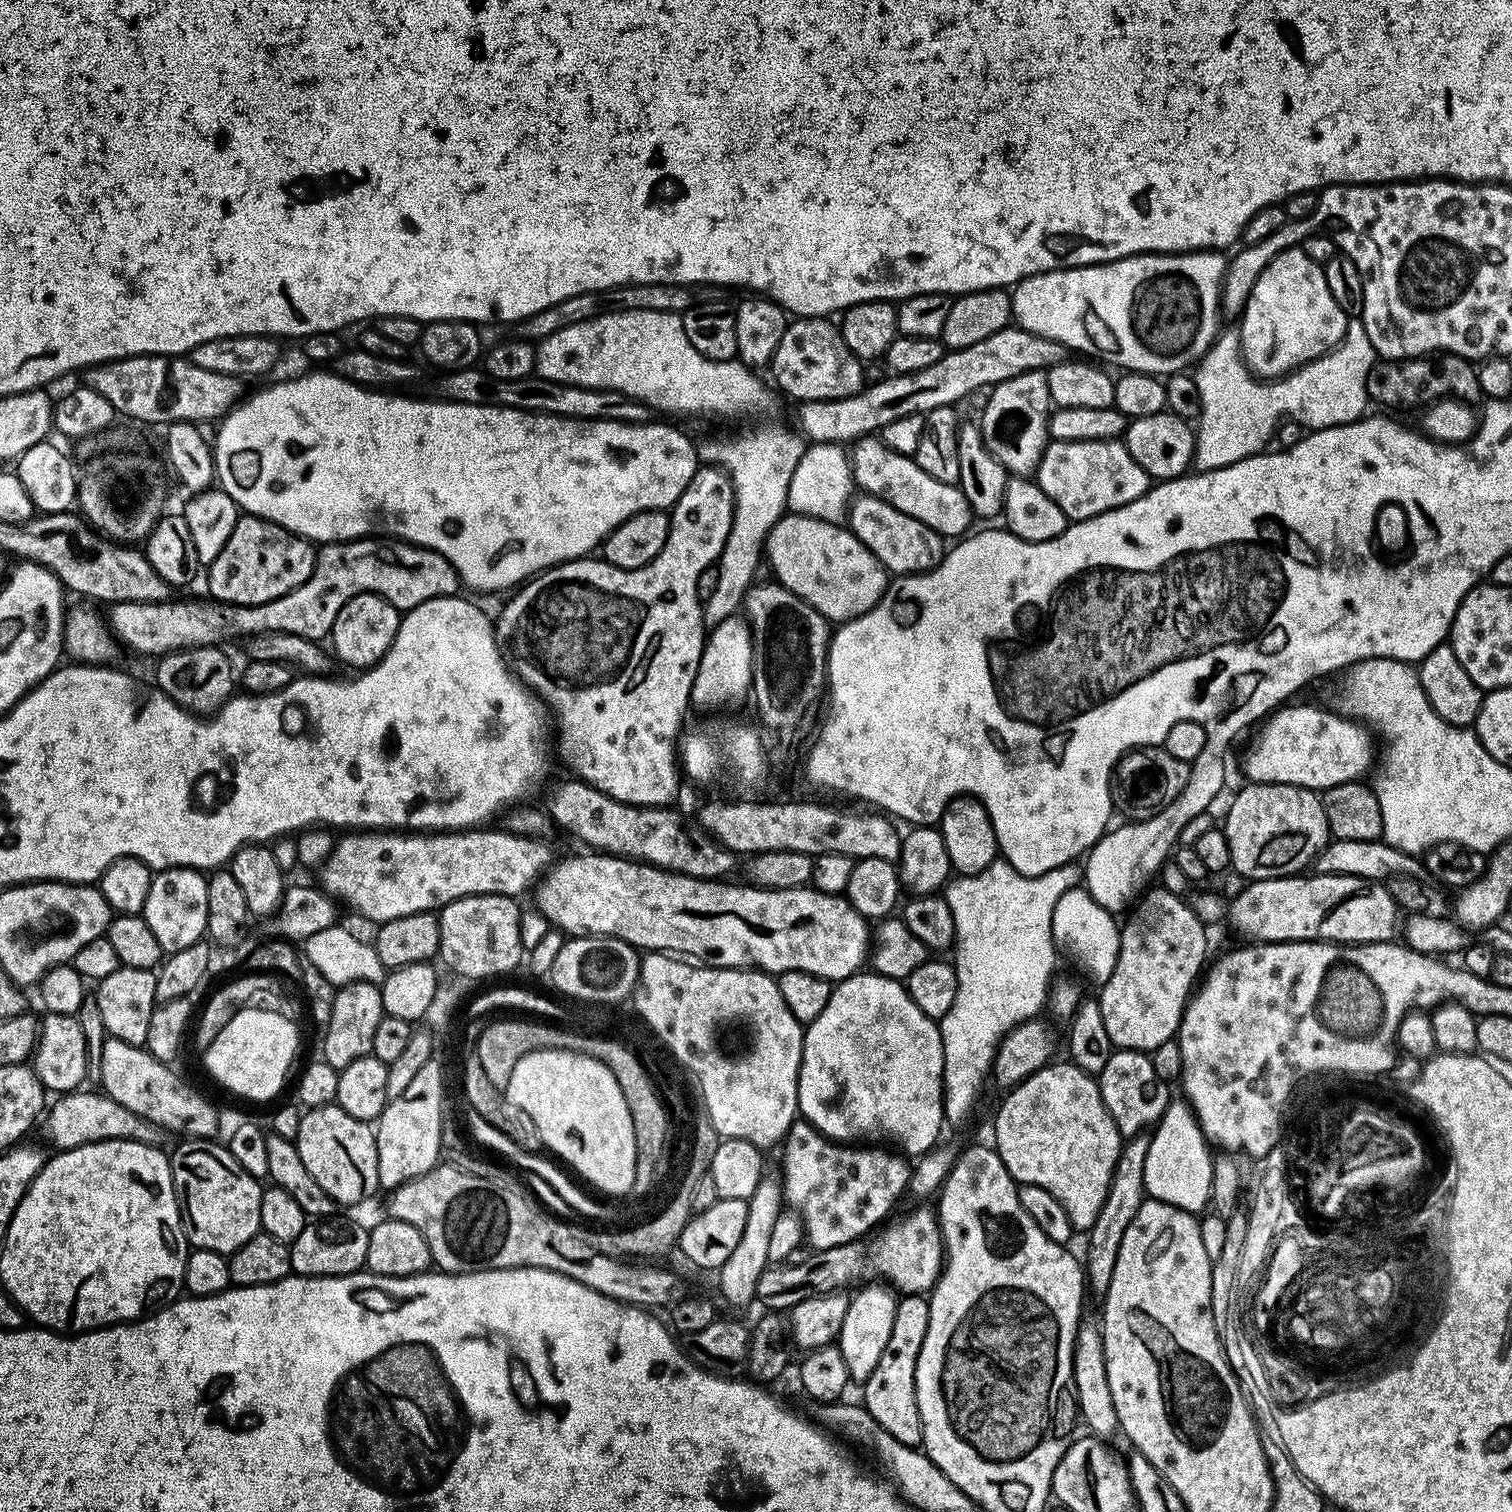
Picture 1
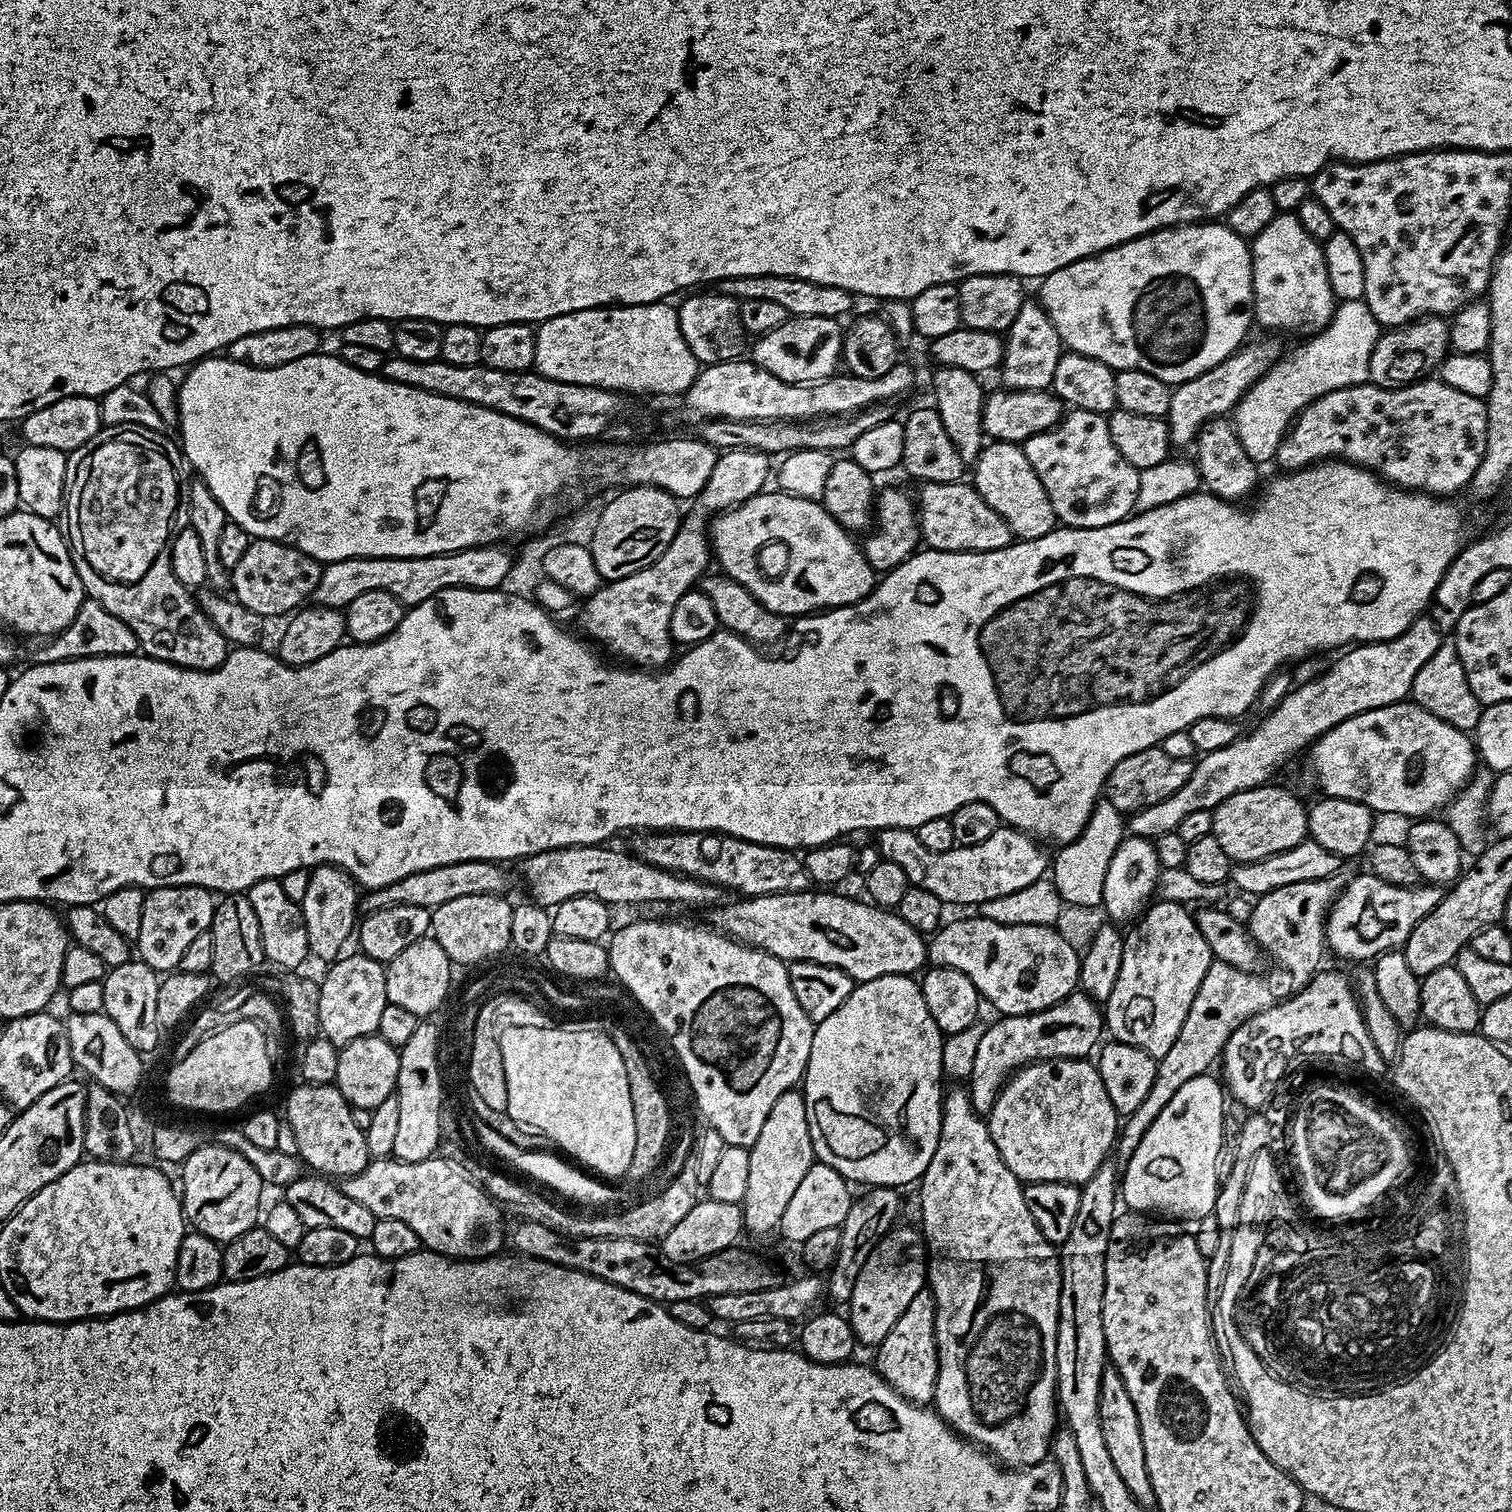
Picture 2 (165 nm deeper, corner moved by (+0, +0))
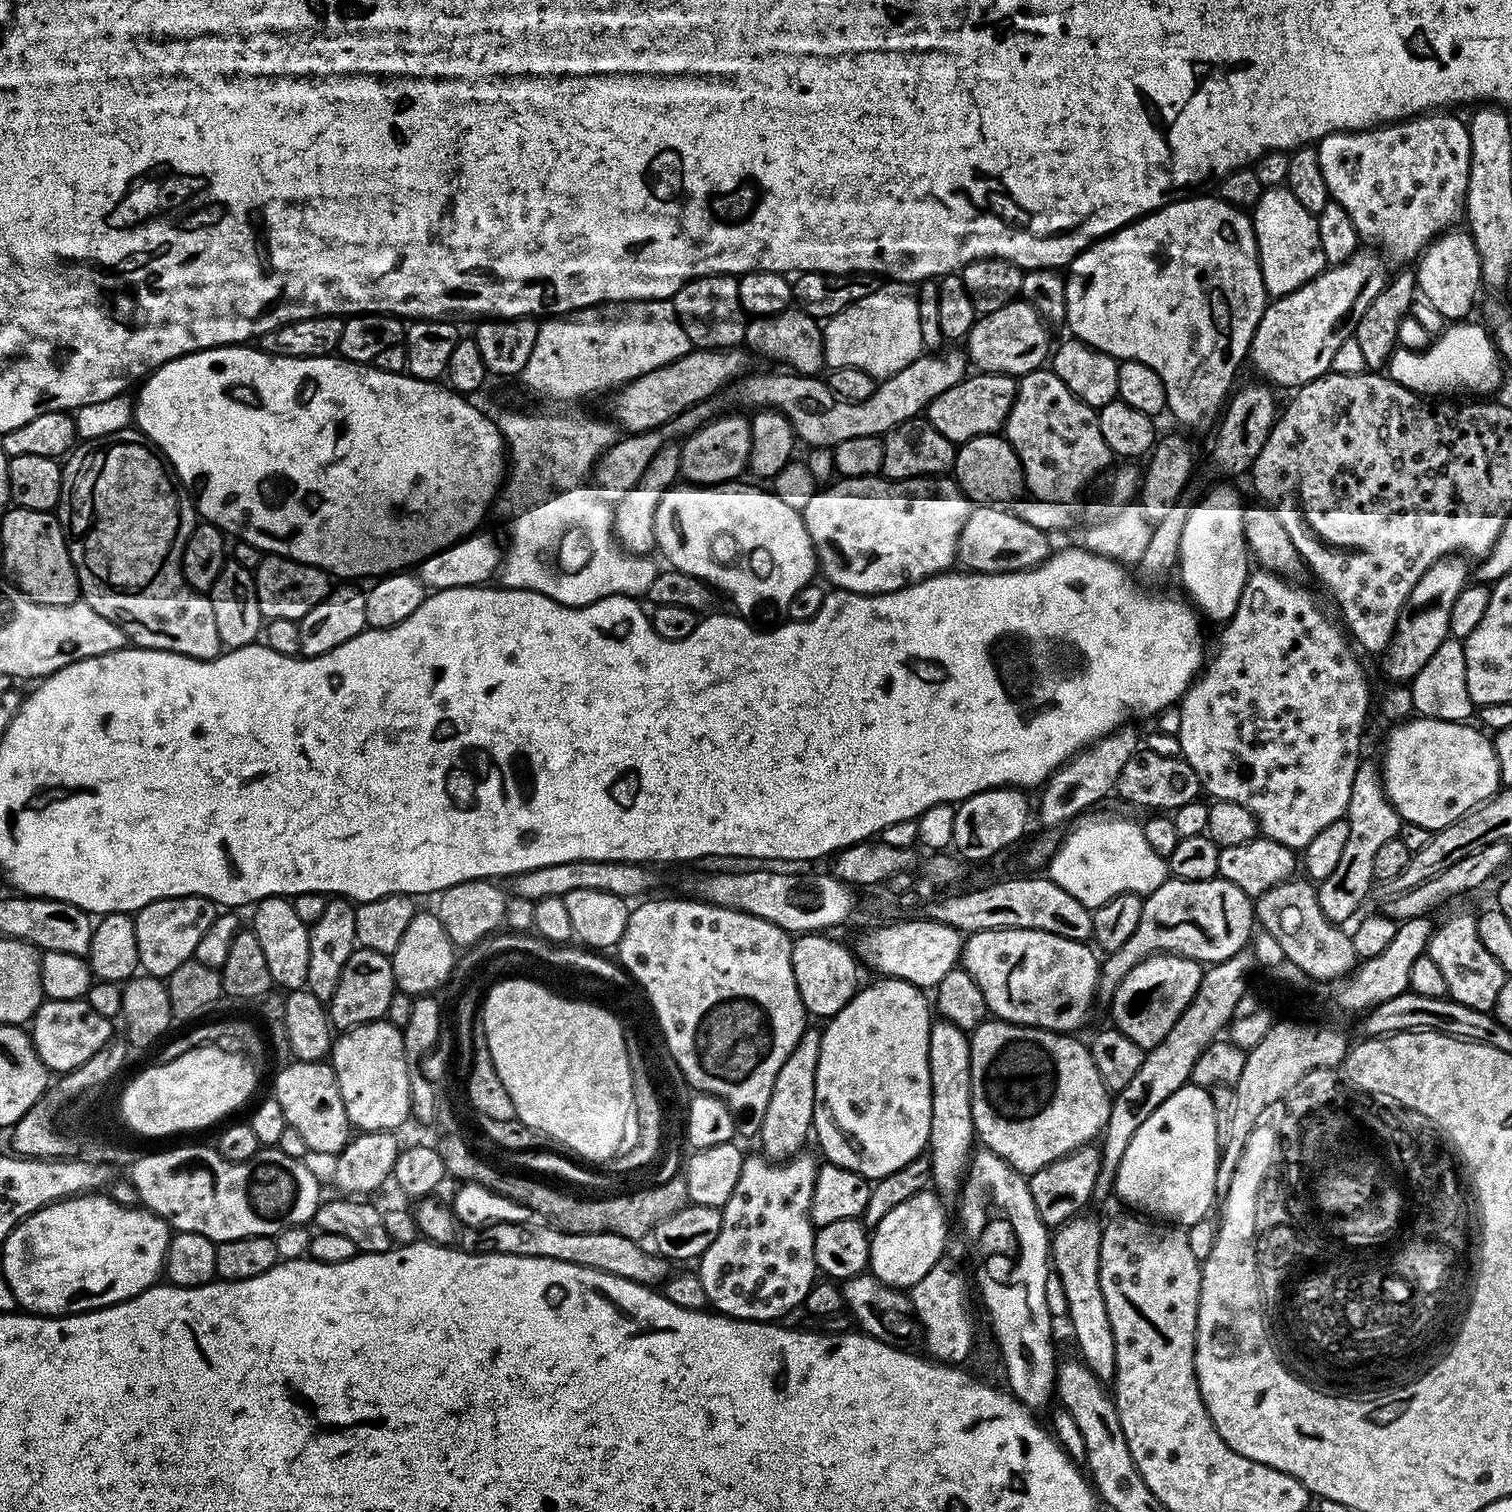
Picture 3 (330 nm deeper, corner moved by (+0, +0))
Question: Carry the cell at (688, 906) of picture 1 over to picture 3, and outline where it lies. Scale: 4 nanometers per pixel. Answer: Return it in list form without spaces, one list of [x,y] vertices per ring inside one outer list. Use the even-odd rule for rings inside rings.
[[[901,918],[884,922],[881,928],[864,932],[854,943],[854,951],[861,965],[869,964],[881,977],[905,980],[921,990],[932,990],[952,968],[961,963],[965,937],[942,922],[915,918]]]

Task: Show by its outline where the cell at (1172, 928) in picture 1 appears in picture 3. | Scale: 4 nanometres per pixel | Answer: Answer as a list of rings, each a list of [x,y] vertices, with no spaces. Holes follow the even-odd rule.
[[[1161,954],[1138,962],[1138,966],[1122,978],[1110,1001],[1112,1016],[1116,1019],[1113,1020],[1115,1027],[1142,1049],[1158,1046],[1158,1042],[1170,1034],[1170,1026],[1178,1022],[1182,1010],[1190,1006],[1204,974],[1205,969],[1200,961],[1185,956]]]

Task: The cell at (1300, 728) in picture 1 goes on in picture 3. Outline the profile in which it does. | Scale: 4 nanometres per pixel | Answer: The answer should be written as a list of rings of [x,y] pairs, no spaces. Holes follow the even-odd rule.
[[[1408,718],[1397,723],[1393,727],[1396,729],[1385,738],[1382,759],[1384,789],[1394,810],[1398,810],[1401,821],[1416,823],[1429,830],[1445,828],[1500,791],[1502,785],[1496,745],[1479,727],[1471,728],[1470,725],[1468,722],[1455,724],[1449,720]]]

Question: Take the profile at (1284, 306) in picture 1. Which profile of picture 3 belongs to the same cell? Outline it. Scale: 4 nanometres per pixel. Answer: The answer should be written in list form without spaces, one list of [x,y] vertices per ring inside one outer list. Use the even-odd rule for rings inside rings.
[[[1287,186],[1265,188],[1262,198],[1258,198],[1255,208],[1251,209],[1250,219],[1256,235],[1264,291],[1269,297],[1290,294],[1324,271],[1326,261],[1322,254],[1322,241],[1318,239],[1316,217],[1306,210],[1306,206],[1299,204]]]

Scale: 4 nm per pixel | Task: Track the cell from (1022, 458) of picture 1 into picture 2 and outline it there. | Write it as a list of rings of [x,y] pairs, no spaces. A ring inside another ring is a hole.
[[[1025,299],[1018,318],[1008,327],[1004,340],[1004,359],[1002,373],[1009,389],[1038,388],[1051,389],[1054,370],[1058,370],[1058,362],[1062,355],[1062,341],[1058,330],[1044,313],[1044,307],[1035,299]]]

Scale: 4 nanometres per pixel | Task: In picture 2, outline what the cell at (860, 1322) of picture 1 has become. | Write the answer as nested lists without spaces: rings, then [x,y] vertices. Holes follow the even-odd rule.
[[[893,1227],[887,1236],[881,1236],[874,1246],[858,1282],[854,1282],[854,1294],[846,1304],[846,1315],[861,1345],[875,1346],[890,1334],[894,1322],[904,1311],[914,1294],[925,1291],[928,1274],[928,1256],[923,1235],[912,1228]]]

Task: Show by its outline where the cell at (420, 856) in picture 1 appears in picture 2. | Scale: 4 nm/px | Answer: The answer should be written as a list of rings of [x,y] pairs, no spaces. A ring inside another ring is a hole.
[[[579,844],[578,846],[570,846],[569,848],[551,848],[550,850],[539,852],[533,856],[525,856],[519,868],[521,867],[520,872],[524,875],[524,884],[528,887],[529,894],[532,895],[529,897],[531,897],[535,903],[545,906],[555,906],[566,902],[566,898],[574,898],[575,896],[593,896],[609,906],[617,906],[616,904],[689,904],[692,908],[704,908],[707,904],[717,903],[716,905],[719,905],[721,903],[721,889],[716,888],[712,884],[707,884],[701,880],[695,880],[694,878],[683,876],[677,872],[671,872],[670,870],[662,870],[658,866],[650,866],[645,860],[639,860],[631,851],[625,850],[625,852],[619,852],[616,848],[608,847],[612,846],[605,846],[604,844]]]

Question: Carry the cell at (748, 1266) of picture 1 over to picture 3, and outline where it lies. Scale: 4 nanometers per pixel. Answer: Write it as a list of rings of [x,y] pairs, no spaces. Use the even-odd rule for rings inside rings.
[[[805,1027],[798,1038],[790,1058],[782,1062],[778,1078],[774,1078],[774,1090],[770,1094],[770,1106],[762,1118],[758,1141],[764,1149],[763,1155],[768,1158],[791,1158],[801,1151],[804,1142],[809,1140],[813,1131],[814,1086],[818,1078],[818,1054],[822,1054],[822,1032],[819,1027]]]

